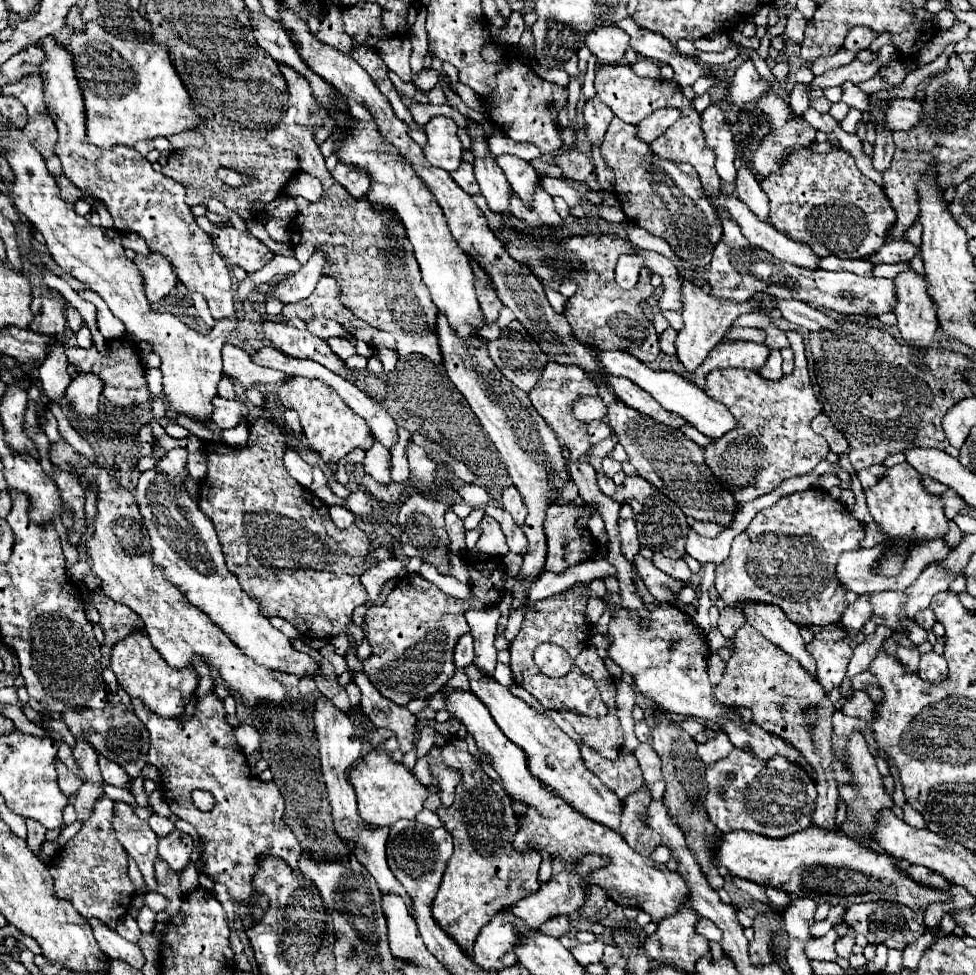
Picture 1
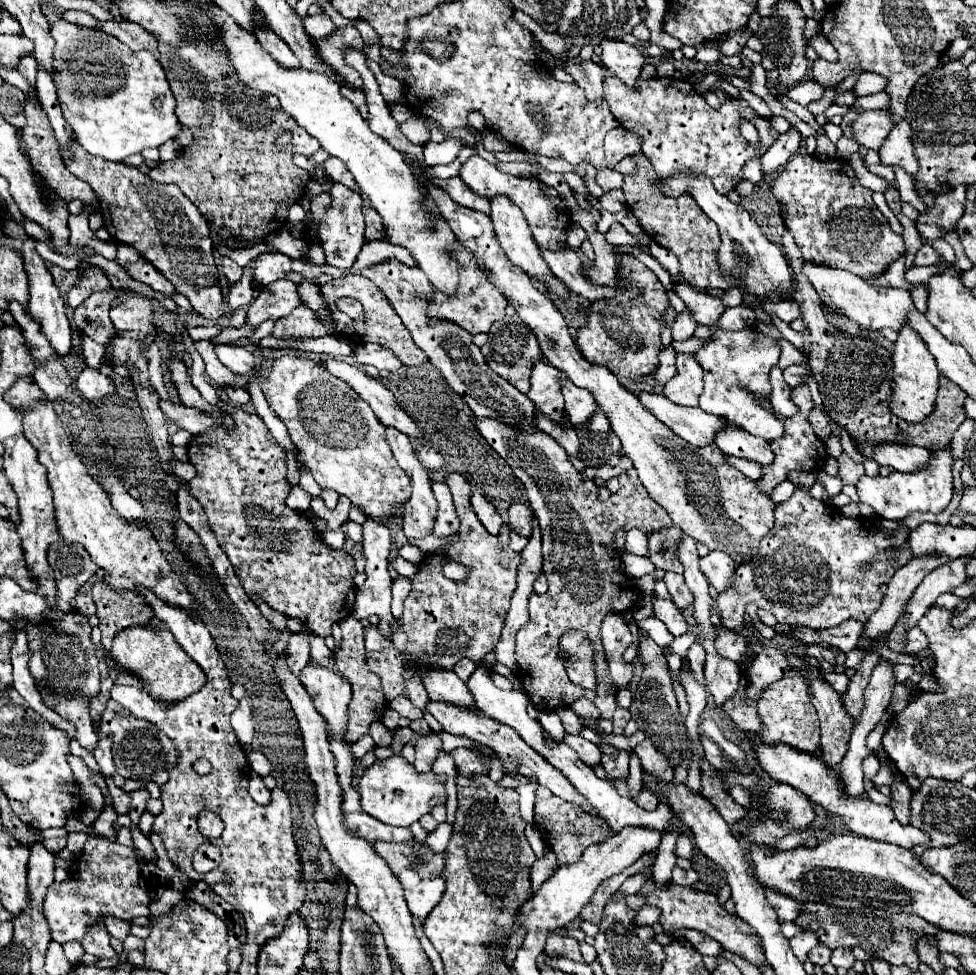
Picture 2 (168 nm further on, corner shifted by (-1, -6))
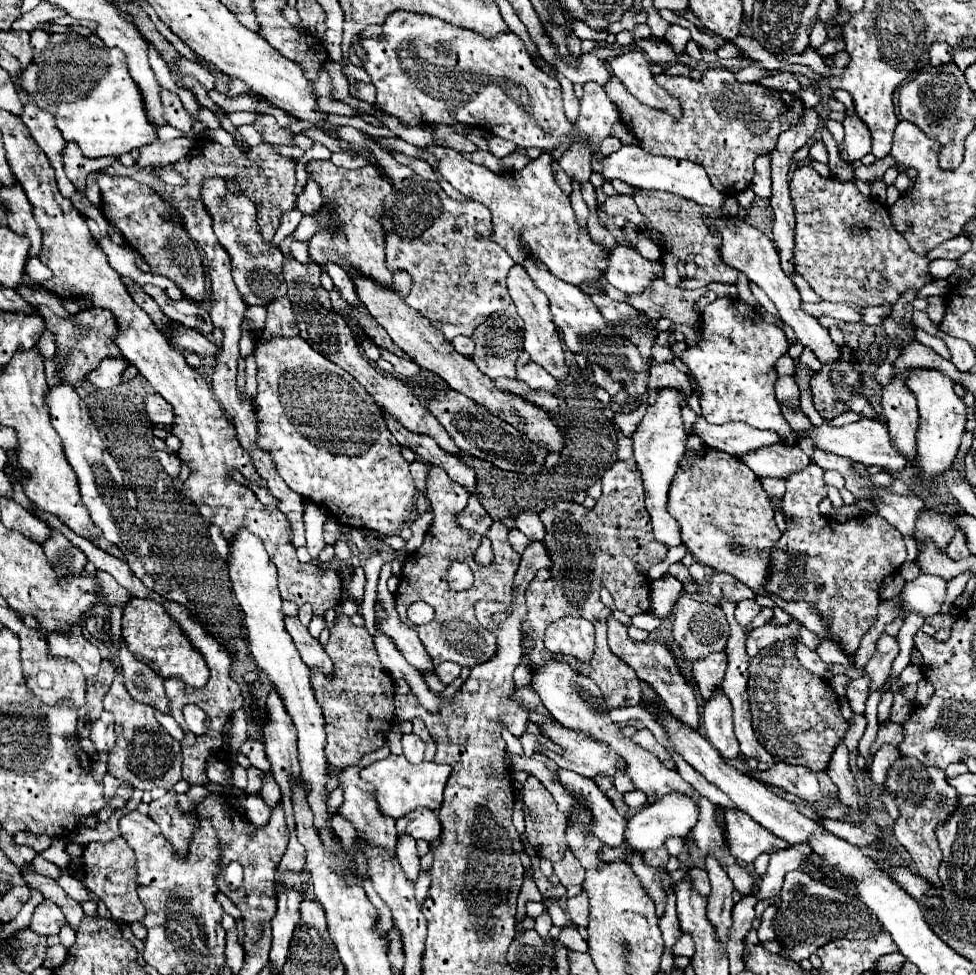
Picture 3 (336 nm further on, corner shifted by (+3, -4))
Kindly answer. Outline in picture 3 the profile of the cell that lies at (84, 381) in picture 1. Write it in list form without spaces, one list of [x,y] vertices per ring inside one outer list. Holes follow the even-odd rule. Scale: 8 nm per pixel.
[[[105,357],[99,367],[89,373],[89,381],[101,389],[109,389],[109,387],[115,387],[121,383],[121,377],[125,373],[125,369],[129,367],[129,363],[121,357]]]

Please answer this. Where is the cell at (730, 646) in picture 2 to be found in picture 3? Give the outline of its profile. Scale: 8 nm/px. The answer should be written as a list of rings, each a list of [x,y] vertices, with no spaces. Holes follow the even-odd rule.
[[[723,651],[719,653],[711,653],[709,657],[705,657],[703,661],[697,661],[691,669],[693,675],[693,683],[699,689],[701,701],[709,701],[713,697],[713,693],[719,689],[723,675],[725,675],[725,667],[727,667],[727,657]]]

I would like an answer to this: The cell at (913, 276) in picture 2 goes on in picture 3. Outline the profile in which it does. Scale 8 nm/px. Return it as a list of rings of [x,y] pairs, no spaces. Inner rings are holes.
[[[935,259],[929,265],[933,279],[949,279],[959,269],[959,259]]]

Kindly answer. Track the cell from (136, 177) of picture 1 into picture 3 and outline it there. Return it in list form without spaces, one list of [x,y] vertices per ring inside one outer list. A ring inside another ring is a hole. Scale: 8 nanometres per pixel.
[[[99,171],[97,181],[103,195],[101,211],[105,219],[123,233],[125,243],[145,257],[145,261],[151,265],[151,273],[169,277],[181,287],[189,301],[201,303],[205,299],[205,271],[201,265],[201,255],[179,217],[175,217],[175,213],[171,213],[171,209],[167,209],[159,197],[155,197],[155,191],[129,177],[111,177]]]

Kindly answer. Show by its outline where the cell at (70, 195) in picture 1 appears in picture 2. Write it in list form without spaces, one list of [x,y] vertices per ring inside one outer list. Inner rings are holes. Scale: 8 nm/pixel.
[[[29,55],[29,57],[23,57],[21,59],[21,63],[19,63],[19,69],[17,69],[27,81],[29,81],[29,85],[31,85],[31,91],[27,93],[27,101],[25,101],[25,115],[27,115],[27,125],[25,125],[25,129],[21,131],[21,137],[23,137],[23,141],[25,141],[25,145],[27,145],[27,155],[29,155],[29,161],[33,163],[33,167],[35,167],[35,171],[47,181],[47,185],[53,189],[53,191],[57,191],[67,203],[69,201],[73,201],[73,199],[81,199],[83,203],[89,203],[89,205],[93,205],[93,209],[95,209],[95,213],[99,213],[99,201],[97,201],[97,195],[95,195],[95,191],[87,185],[87,183],[83,183],[81,179],[77,179],[75,175],[71,175],[69,171],[67,171],[67,167],[63,165],[63,159],[61,159],[61,153],[59,153],[59,143],[57,143],[57,139],[55,139],[55,135],[53,135],[53,129],[51,129],[51,125],[49,125],[49,119],[47,119],[47,113],[41,109],[41,105],[37,103],[37,91],[35,91],[35,77],[37,77],[37,63],[35,63],[35,57],[33,55]]]

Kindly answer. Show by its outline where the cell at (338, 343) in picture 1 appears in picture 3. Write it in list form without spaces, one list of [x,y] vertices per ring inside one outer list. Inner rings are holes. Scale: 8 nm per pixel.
[[[381,349],[381,357],[383,357],[385,361],[389,361],[389,363],[395,367],[395,373],[399,373],[399,375],[403,375],[403,377],[413,377],[415,373],[421,371],[419,365],[415,365],[415,361],[411,361],[411,359],[403,359],[403,357],[397,357],[397,355],[387,353],[387,351],[383,351],[383,349]]]

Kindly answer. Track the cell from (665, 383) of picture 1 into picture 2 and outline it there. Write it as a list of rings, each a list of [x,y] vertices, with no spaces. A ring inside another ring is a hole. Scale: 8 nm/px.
[[[725,421],[727,425],[717,431],[715,435],[715,445],[729,455],[737,455],[755,463],[771,463],[773,459],[773,451],[769,447],[769,443],[765,439],[759,439],[755,435],[751,435],[749,431],[745,431],[743,427]]]

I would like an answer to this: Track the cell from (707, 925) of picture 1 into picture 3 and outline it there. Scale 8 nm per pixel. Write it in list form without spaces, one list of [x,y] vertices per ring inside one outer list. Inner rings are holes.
[[[683,933],[683,935],[681,935],[681,939],[673,945],[671,953],[673,953],[675,957],[677,957],[677,955],[683,955],[683,957],[693,957],[693,953],[695,953],[695,945],[693,945],[691,937]]]

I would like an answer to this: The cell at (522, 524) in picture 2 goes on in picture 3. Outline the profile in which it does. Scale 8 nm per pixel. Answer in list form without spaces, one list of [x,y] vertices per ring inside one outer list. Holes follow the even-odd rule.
[[[519,513],[519,517],[515,519],[515,525],[519,531],[523,531],[529,537],[529,541],[543,541],[545,539],[545,527],[543,527],[539,515]]]

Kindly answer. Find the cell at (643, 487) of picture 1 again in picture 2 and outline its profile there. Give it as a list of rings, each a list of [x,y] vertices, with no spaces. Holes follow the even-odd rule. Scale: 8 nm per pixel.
[[[475,419],[475,423],[481,435],[513,469],[513,475],[525,483],[529,507],[535,511],[543,535],[543,573],[549,581],[549,591],[545,595],[533,593],[529,599],[529,623],[517,633],[517,679],[521,681],[527,699],[537,709],[555,711],[573,705],[577,699],[589,699],[601,711],[603,719],[611,719],[617,687],[605,665],[601,621],[605,613],[631,609],[639,599],[639,587],[623,573],[619,555],[613,549],[613,533],[617,529],[629,531],[637,527],[649,535],[651,531],[669,527],[673,521],[667,511],[647,495],[635,469],[621,475],[621,489],[617,493],[607,501],[599,501],[597,485],[591,479],[581,479],[581,473],[569,463],[567,453],[543,431],[523,435],[521,431],[503,427],[503,423],[495,419]],[[571,629],[583,631],[593,643],[593,665],[599,679],[599,687],[593,691],[573,685],[567,677],[559,639]],[[607,685],[611,691],[603,691]]]

